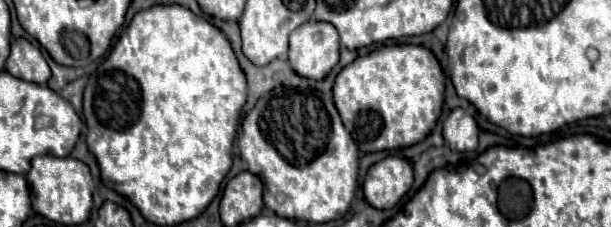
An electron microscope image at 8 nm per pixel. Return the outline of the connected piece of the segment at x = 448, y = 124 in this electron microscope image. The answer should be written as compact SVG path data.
M461 107L453 109L443 123L443 137L453 151L475 151L477 135L479 135L477 121Z

